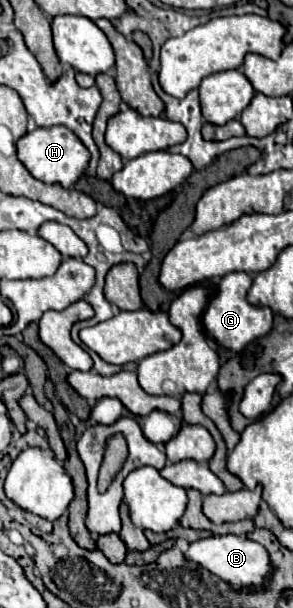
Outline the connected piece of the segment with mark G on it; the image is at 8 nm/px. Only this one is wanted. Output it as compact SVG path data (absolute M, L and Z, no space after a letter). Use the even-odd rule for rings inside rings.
M229 273L225 275L213 297L209 299L209 305L203 313L203 325L207 329L207 333L221 345L221 347L229 347L231 351L239 353L245 349L245 345L249 345L251 341L267 335L271 331L273 325L273 313L267 307L253 307L247 303L247 291L251 287L251 277L247 273Z

